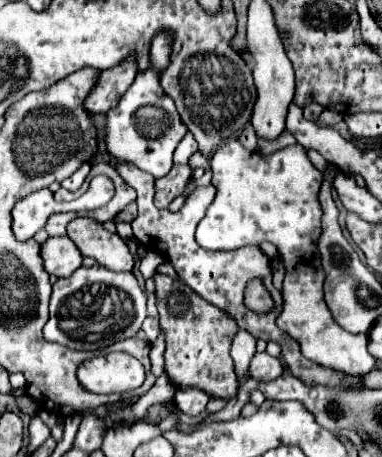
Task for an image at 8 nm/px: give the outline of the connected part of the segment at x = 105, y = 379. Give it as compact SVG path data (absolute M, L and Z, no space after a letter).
M111 352L85 360L77 368L79 384L93 394L131 392L143 382L143 366L125 352Z

